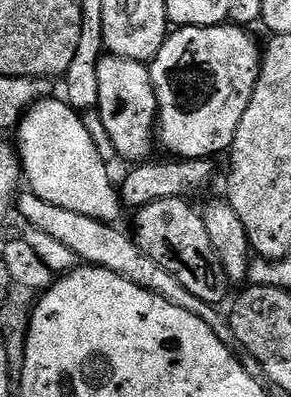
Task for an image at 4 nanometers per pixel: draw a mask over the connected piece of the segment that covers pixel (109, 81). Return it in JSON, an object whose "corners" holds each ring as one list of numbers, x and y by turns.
{"corners":[[103,55,98,60,98,74,100,75,100,99,96,108,104,123,104,128,108,130,108,139,112,139,112,147,116,147,121,160,130,161,129,163,145,162,153,154,150,152,156,149,156,126,158,123,156,91,152,87,149,68,141,61]]}

